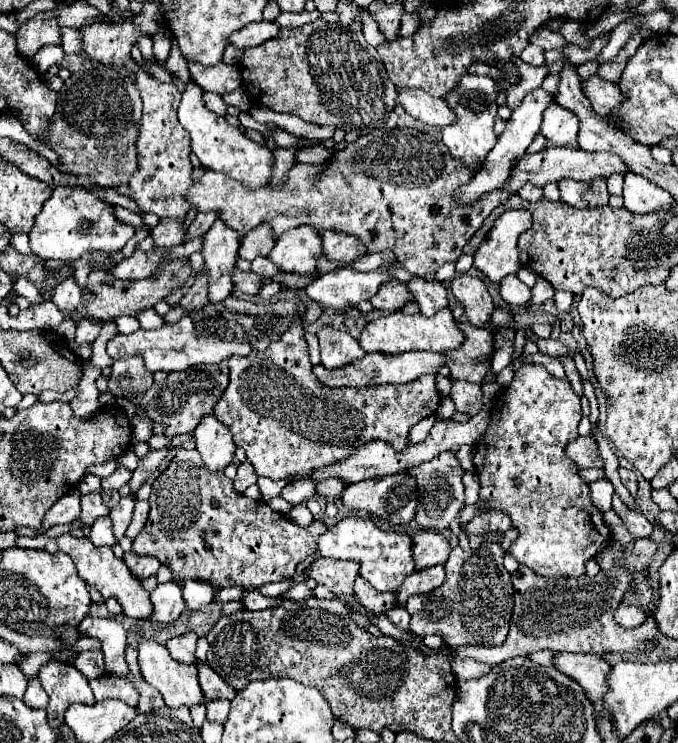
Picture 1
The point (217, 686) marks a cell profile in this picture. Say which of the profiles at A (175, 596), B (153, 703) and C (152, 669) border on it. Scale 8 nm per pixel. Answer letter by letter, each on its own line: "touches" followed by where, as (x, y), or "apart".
A: apart
B: apart
C: touches (199, 684)

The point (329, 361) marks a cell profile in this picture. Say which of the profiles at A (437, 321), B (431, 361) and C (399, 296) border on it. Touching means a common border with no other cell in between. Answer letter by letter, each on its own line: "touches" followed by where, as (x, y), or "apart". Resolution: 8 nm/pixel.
A: touches (361, 346)
B: touches (342, 365)
C: apart

